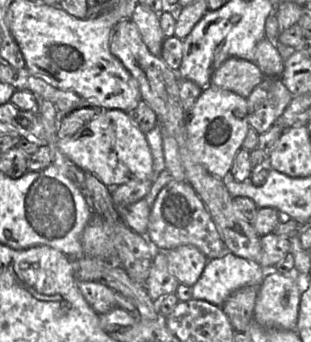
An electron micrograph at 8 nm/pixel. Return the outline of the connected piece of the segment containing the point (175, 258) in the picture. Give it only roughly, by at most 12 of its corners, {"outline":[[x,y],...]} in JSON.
{"outline":[[193,245],[165,252],[170,272],[193,286],[209,259]]}

